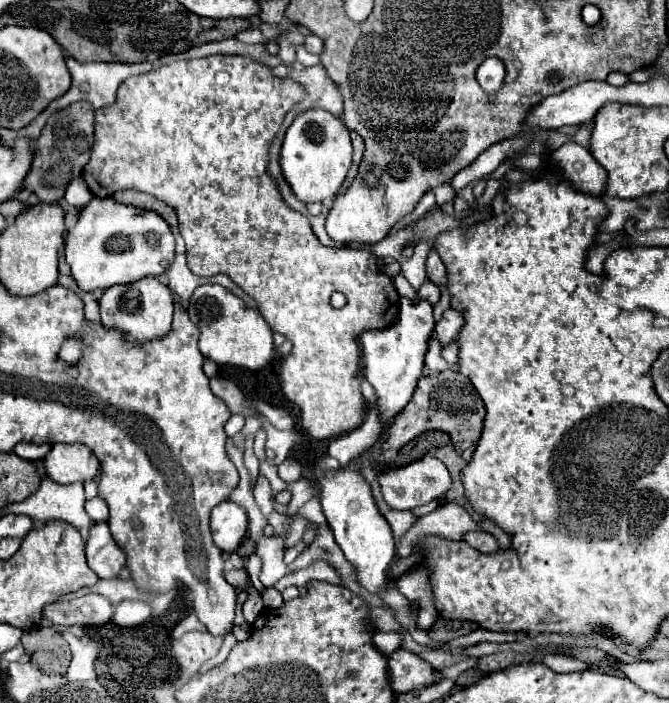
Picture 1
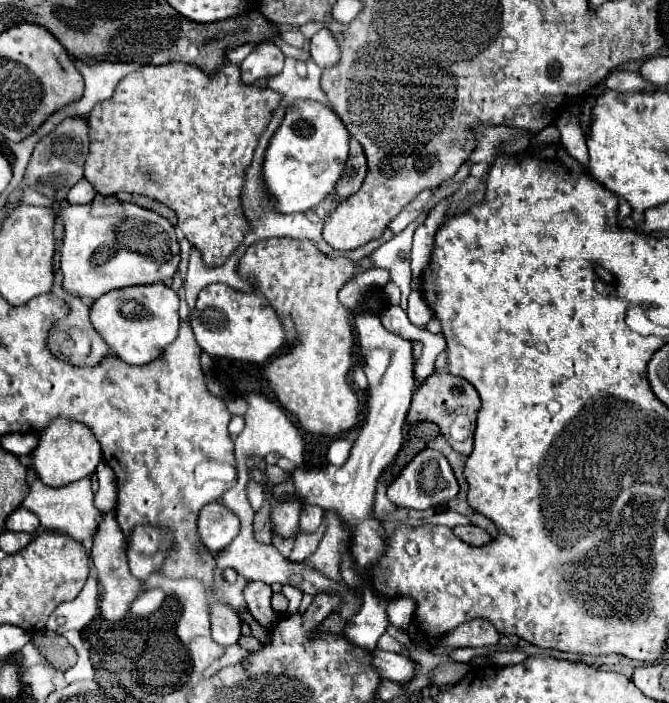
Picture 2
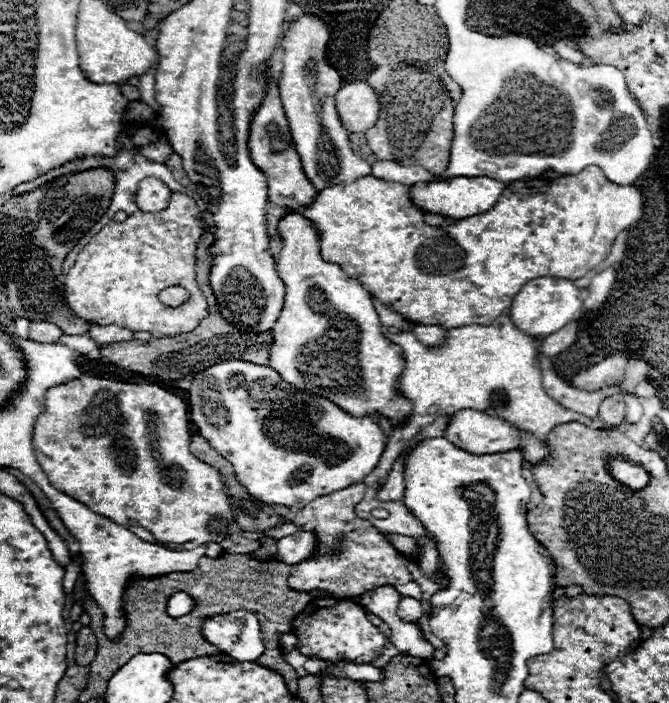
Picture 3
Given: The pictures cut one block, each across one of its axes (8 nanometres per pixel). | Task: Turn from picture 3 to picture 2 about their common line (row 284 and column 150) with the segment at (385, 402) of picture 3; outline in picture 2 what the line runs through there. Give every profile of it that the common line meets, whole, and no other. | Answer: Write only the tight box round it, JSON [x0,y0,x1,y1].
[90,284,178,366]

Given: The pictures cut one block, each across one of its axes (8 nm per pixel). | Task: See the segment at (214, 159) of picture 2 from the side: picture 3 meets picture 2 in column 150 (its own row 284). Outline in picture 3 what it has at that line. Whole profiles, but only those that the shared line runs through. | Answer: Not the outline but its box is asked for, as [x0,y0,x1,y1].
[64,192,210,336]

